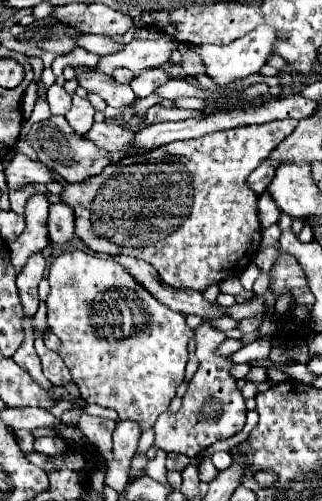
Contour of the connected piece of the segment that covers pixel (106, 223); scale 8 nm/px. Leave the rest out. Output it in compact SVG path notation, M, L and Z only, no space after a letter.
M273 120L267 124L257 124L257 126L241 126L241 128L233 128L233 130L223 130L223 132L211 132L205 134L201 138L193 138L193 140L181 140L181 142L171 142L165 144L161 148L151 150L151 154L145 154L141 158L129 158L129 160L143 160L139 164L125 164L117 162L113 166L109 166L109 170L103 170L101 176L97 178L87 178L85 182L79 184L65 184L63 192L61 192L61 202L65 202L67 206L73 208L75 212L75 236L91 250L97 254L107 254L107 256L117 256L117 254L125 254L125 256L133 256L133 258L141 258L145 262L149 262L161 276L161 280L167 286L173 288L193 288L193 290L205 290L211 284L219 284L221 280L233 278L233 276L241 276L243 270L251 264L251 260L255 258L259 244L261 244L261 224L257 218L257 196L245 186L245 178L277 148L277 144L287 138L293 130L297 128L297 120Z

